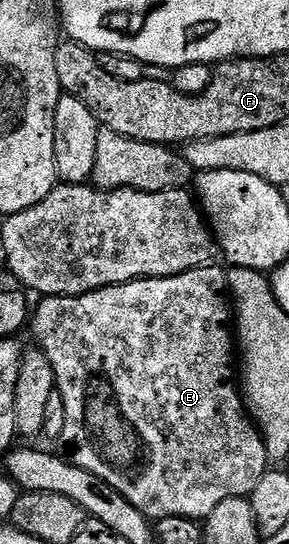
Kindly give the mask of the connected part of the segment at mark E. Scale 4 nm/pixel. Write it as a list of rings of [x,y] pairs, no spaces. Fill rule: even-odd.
[[[205,266],[195,268],[194,270],[186,270],[177,276],[154,276],[151,278],[141,278],[139,280],[131,280],[125,284],[115,284],[114,286],[106,286],[99,288],[93,292],[83,292],[80,296],[45,296],[39,302],[40,305],[35,305],[34,315],[30,320],[31,331],[36,331],[39,347],[47,352],[50,362],[54,366],[54,374],[56,375],[56,387],[62,394],[63,402],[66,405],[66,426],[59,438],[59,445],[64,446],[70,453],[68,458],[72,464],[78,466],[82,470],[90,470],[90,474],[94,474],[98,478],[102,478],[110,486],[119,488],[122,498],[126,498],[126,502],[130,502],[130,506],[138,506],[138,510],[142,510],[142,514],[148,517],[149,520],[155,522],[162,518],[170,518],[171,516],[185,516],[188,520],[197,522],[203,521],[212,513],[214,506],[218,506],[218,502],[226,502],[226,498],[231,496],[251,497],[254,486],[258,486],[258,478],[262,478],[262,474],[269,471],[270,461],[266,454],[266,446],[263,438],[260,437],[260,431],[252,423],[251,416],[248,415],[247,408],[244,407],[244,398],[241,389],[238,387],[238,356],[234,351],[234,308],[230,303],[230,293],[228,291],[228,273],[222,267]]]

